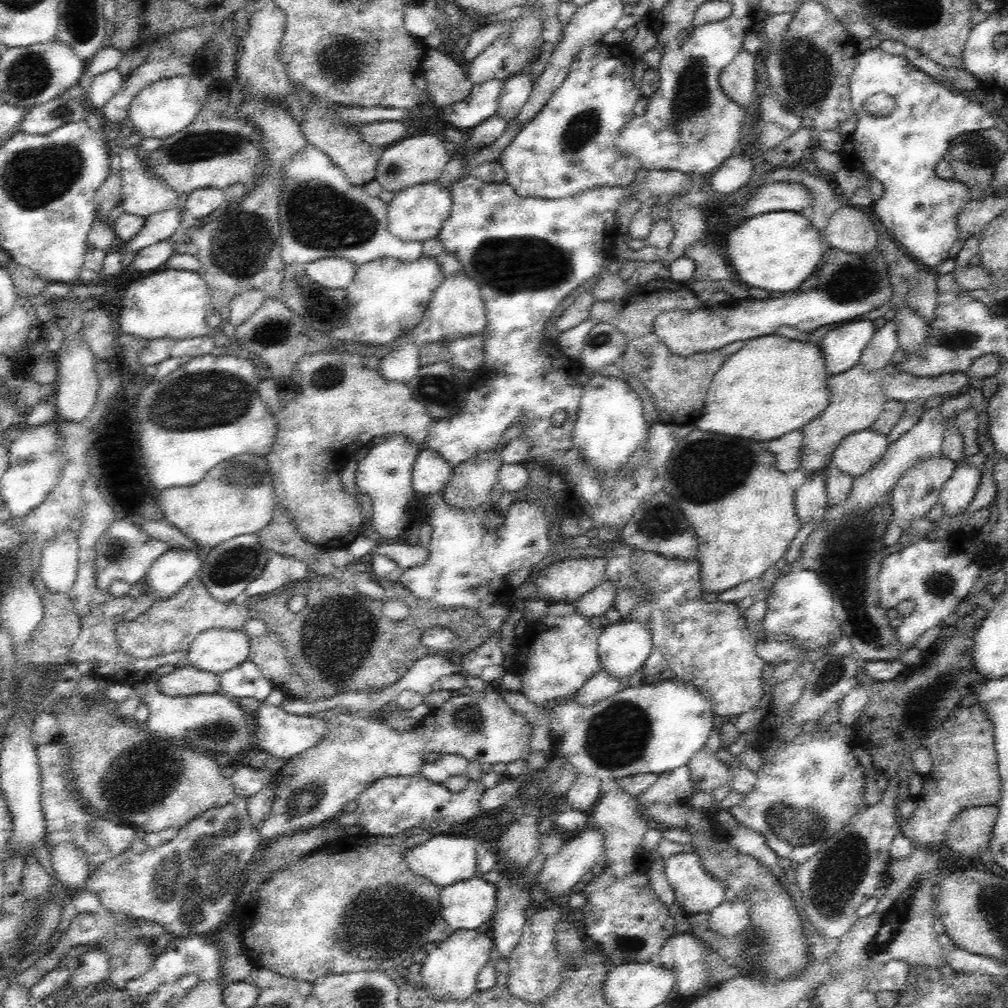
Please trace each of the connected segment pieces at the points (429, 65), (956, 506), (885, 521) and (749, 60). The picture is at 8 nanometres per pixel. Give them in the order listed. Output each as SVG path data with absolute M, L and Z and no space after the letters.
M428 48L421 73L428 80L426 90L436 102L436 107L461 102L473 88L468 80L466 67L440 53L440 50Z
M967 460L956 463L954 472L952 472L950 478L942 486L940 494L939 503L944 508L943 517L956 517L958 514L964 512L969 504L972 503L974 495L978 490L980 479L982 478L982 467L982 464L977 466L977 464L970 464Z
M888 500L888 504L882 502L882 506L868 512L845 514L834 522L834 530L817 524L798 556L801 569L816 572L832 592L834 618L840 623L843 635L850 639L854 647L852 656L856 659L889 661L900 658L906 651L898 639L897 629L890 625L887 609L880 606L878 598L878 574L886 548L882 540L886 526L895 518L893 514L892 502Z
M743 49L719 76L719 84L726 97L745 110L752 108L758 98L755 64L753 54Z

